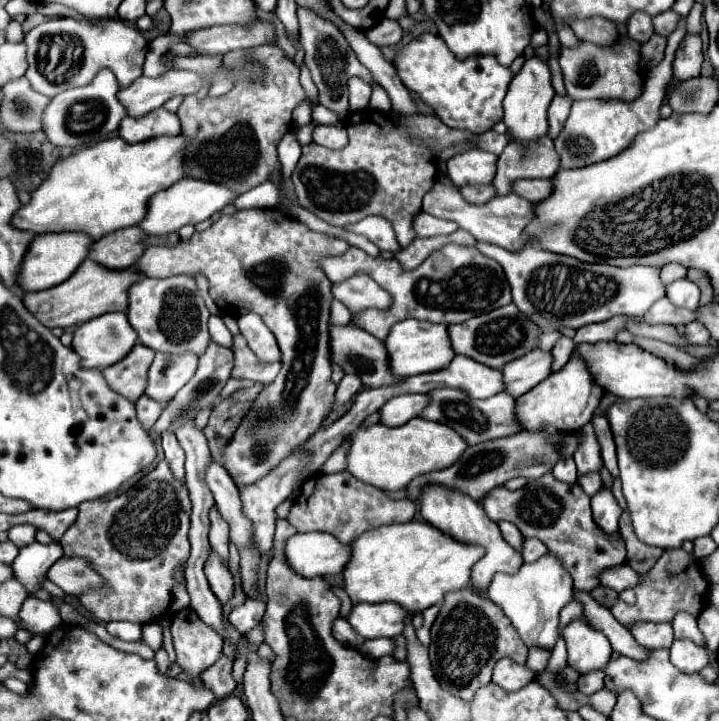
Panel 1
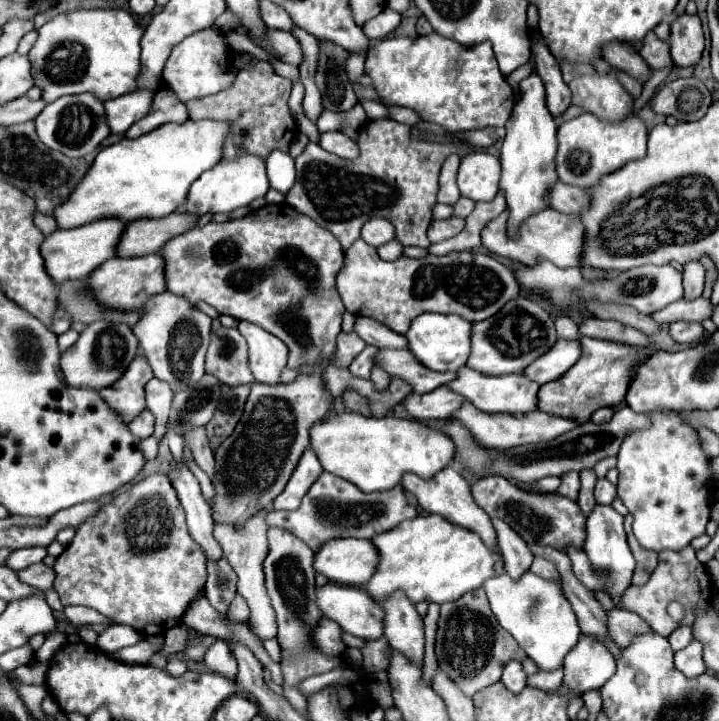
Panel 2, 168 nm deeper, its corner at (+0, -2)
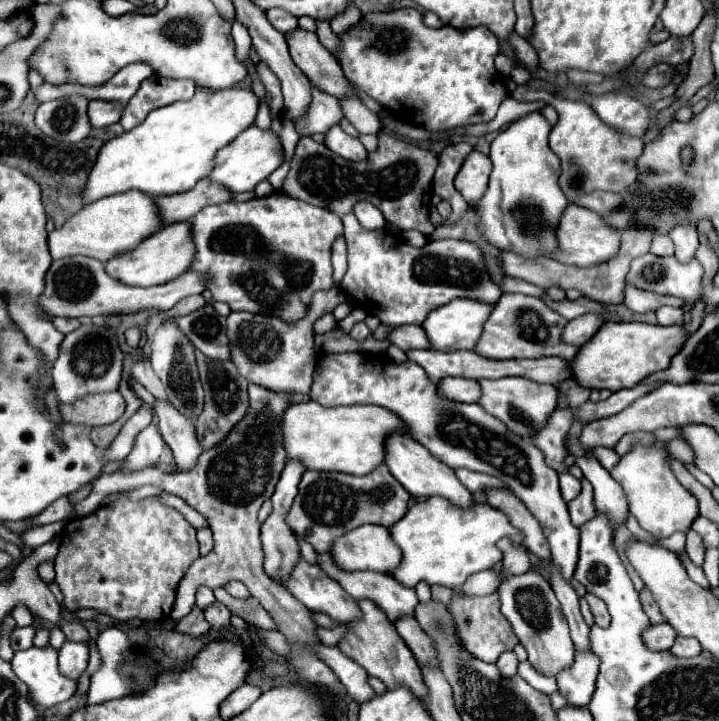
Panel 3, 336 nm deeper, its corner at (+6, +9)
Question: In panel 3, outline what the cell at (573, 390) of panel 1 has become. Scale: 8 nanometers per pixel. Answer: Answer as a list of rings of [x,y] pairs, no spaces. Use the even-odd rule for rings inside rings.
[[[641,322],[603,324],[597,334],[585,346],[579,348],[577,356],[569,360],[569,372],[573,374],[571,380],[589,390],[607,388],[611,392],[617,392],[621,388],[633,388],[645,376],[657,370],[665,370],[669,366],[671,356],[677,354],[683,342],[683,326],[651,326]]]

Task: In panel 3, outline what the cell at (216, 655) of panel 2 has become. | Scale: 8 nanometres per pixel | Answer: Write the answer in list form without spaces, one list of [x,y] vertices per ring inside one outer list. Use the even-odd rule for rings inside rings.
[[[215,602],[209,608],[205,608],[205,620],[211,624],[213,632],[227,630],[229,628],[229,618],[231,618],[229,610],[223,604],[219,604],[219,602]]]

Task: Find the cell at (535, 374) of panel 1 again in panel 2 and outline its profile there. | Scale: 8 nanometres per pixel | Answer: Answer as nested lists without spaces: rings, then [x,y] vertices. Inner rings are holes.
[[[559,339],[547,355],[543,355],[525,369],[525,377],[529,377],[539,385],[545,385],[547,381],[559,379],[565,371],[569,371],[579,361],[581,353],[583,351],[579,339],[577,341]]]

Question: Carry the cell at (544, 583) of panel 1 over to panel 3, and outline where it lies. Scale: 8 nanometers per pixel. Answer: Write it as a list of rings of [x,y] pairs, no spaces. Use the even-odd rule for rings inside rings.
[[[497,562],[491,568],[493,572],[501,574],[501,582],[497,588],[501,600],[501,614],[511,624],[515,636],[519,638],[519,644],[527,650],[531,666],[545,676],[555,676],[573,662],[575,652],[561,606],[557,604],[557,598],[553,596],[549,582],[537,570],[529,570],[519,576],[505,576],[501,568],[503,568],[501,562]]]

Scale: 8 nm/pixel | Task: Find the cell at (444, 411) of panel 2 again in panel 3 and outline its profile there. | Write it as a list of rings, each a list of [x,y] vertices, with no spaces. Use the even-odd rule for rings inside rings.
[[[443,378],[437,382],[437,392],[441,398],[447,398],[451,402],[477,402],[477,396],[481,396],[477,382],[469,378]]]

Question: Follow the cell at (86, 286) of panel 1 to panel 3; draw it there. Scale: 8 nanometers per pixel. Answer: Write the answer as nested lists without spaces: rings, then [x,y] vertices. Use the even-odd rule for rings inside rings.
[[[181,222],[181,224],[165,226],[159,232],[147,236],[137,248],[105,262],[105,268],[107,268],[109,276],[113,276],[115,280],[121,280],[123,284],[147,288],[147,286],[165,284],[169,280],[177,278],[179,274],[183,274],[189,268],[191,260],[193,260],[193,240],[189,236],[189,224]]]

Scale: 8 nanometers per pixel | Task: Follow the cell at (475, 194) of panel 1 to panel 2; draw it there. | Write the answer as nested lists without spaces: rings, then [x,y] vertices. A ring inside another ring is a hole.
[[[461,197],[455,205],[453,205],[453,217],[467,217],[475,207],[475,201],[467,199],[467,197]]]

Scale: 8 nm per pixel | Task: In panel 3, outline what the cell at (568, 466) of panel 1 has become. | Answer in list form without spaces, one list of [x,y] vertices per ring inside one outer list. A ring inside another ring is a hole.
[[[569,472],[559,474],[559,484],[561,484],[561,494],[567,502],[573,500],[581,492],[581,482],[575,476],[571,476]]]

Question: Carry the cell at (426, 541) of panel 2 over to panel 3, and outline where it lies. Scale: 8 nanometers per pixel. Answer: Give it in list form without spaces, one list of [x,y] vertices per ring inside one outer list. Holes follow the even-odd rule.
[[[431,496],[413,504],[389,532],[403,552],[403,558],[391,576],[409,588],[415,588],[419,582],[427,582],[429,586],[441,584],[453,590],[461,588],[467,576],[487,570],[503,558],[497,548],[501,538],[511,538],[515,544],[521,544],[521,536],[513,532],[509,520],[489,504],[473,504],[469,510],[463,510],[441,496]]]

